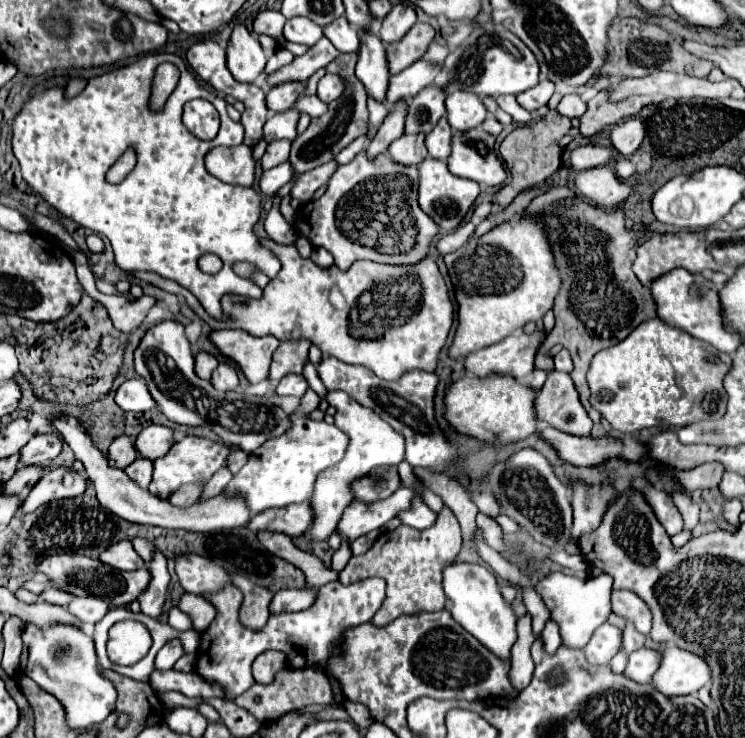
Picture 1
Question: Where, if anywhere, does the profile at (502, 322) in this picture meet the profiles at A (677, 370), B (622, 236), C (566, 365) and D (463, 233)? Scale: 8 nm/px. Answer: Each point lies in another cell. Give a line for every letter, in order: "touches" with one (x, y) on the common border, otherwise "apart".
A: apart
B: touches (551, 253)
C: apart
D: touches (459, 247)

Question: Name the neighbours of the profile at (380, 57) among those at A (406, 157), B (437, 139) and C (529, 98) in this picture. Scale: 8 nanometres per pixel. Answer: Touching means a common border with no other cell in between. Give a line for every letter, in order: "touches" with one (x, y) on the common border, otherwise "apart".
A: apart
B: apart
C: apart

